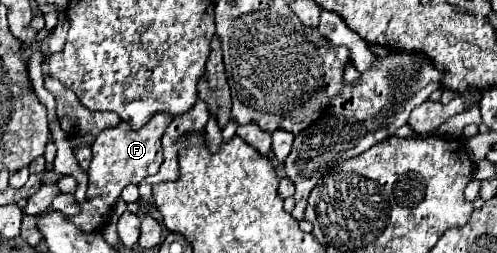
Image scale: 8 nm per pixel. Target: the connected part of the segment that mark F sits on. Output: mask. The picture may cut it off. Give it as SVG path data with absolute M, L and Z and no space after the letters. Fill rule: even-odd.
M154 114L148 124L140 130L132 130L128 122L120 120L116 126L102 130L92 144L92 162L88 168L88 202L82 204L82 212L76 218L76 226L84 232L96 232L106 224L106 218L120 196L122 188L128 184L142 182L148 174L156 174L162 162L162 134L172 122L172 114Z

